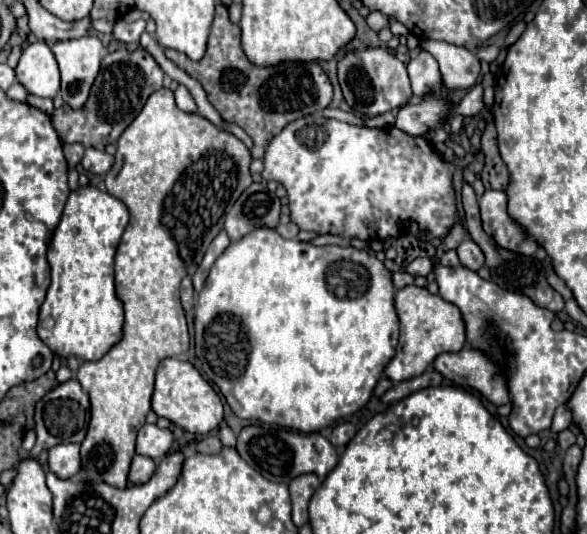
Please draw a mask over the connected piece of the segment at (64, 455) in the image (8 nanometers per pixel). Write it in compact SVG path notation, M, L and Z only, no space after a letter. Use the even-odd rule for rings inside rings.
M61 444L49 450L49 468L59 478L75 476L81 470L81 446L79 444Z

